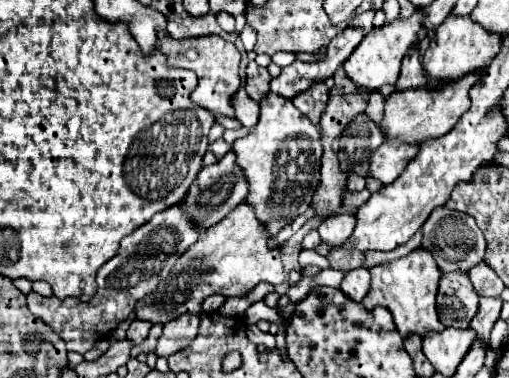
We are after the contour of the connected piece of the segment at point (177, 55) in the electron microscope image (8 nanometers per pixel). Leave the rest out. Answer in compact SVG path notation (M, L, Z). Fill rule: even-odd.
M159 31L157 45L169 57L171 65L179 65L183 69L191 69L191 71L197 73L199 85L191 95L193 103L209 109L215 115L235 117L235 111L231 107L231 97L241 87L241 79L239 79L239 59L241 59L241 55L239 55L239 51L233 43L229 43L229 41L225 41L217 35L179 41L179 39L173 39L167 31Z

